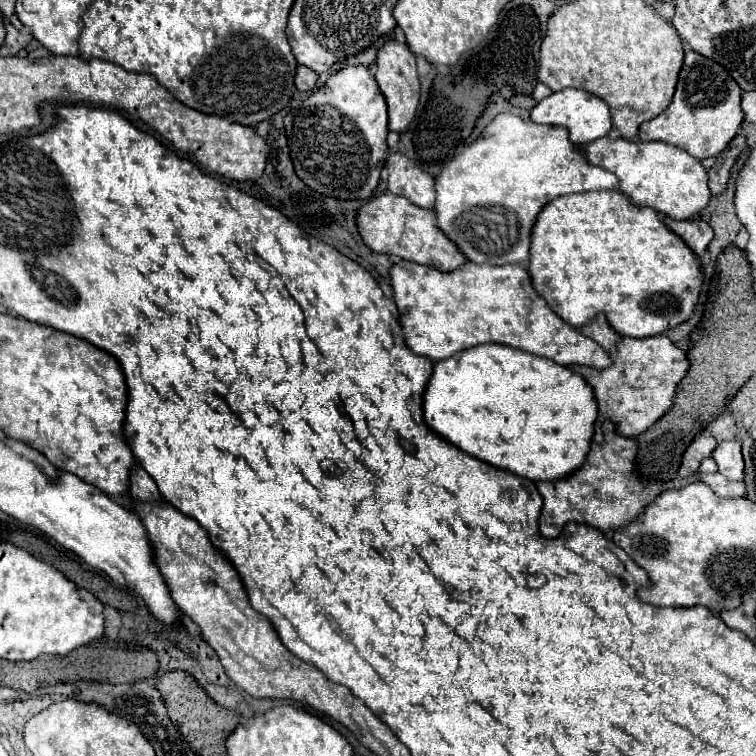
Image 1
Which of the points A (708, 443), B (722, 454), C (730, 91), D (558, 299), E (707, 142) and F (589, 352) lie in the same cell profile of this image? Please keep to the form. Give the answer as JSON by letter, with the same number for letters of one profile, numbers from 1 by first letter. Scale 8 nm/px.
{"A":1,"B":2,"C":3,"D":4,"E":3,"F":5}

